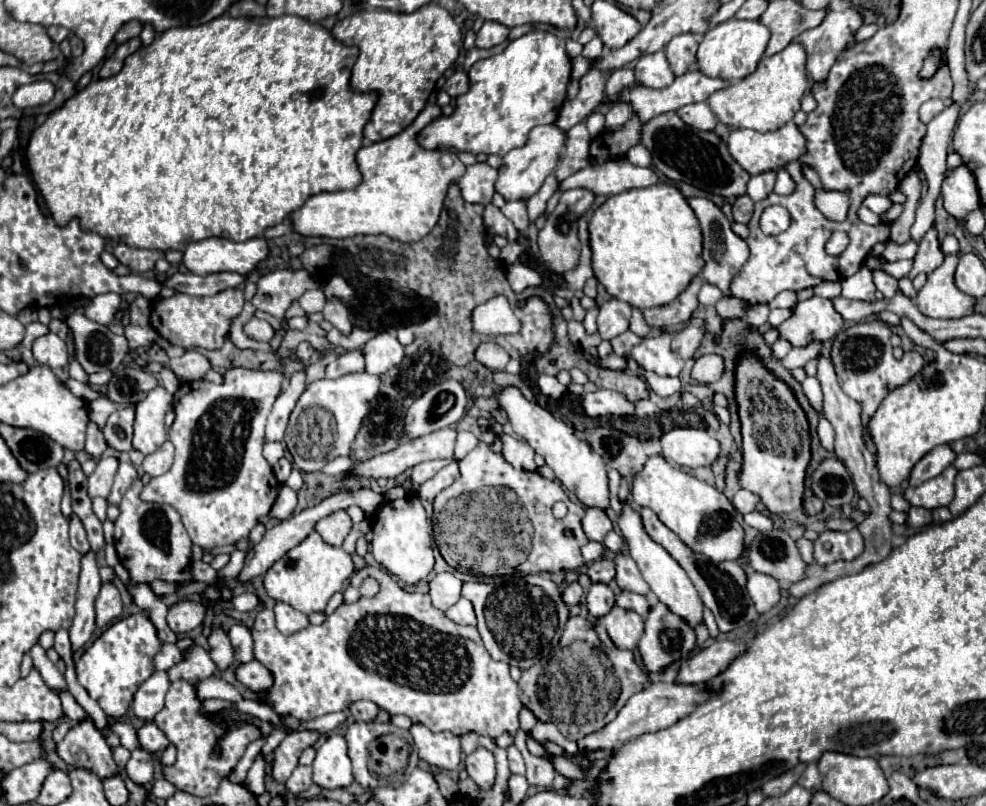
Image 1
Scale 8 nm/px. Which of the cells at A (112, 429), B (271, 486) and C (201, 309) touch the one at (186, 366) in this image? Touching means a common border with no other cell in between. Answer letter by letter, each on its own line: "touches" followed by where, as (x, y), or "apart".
A: apart
B: touches (195, 379)
C: touches (192, 348)

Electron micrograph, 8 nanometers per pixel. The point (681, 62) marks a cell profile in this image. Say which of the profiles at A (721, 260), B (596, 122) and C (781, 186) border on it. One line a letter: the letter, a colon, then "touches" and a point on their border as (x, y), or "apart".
A: apart
B: apart
C: apart

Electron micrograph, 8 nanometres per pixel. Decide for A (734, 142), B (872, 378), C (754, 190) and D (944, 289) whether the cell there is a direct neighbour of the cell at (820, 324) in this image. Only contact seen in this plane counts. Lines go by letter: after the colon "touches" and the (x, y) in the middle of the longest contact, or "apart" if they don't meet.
A: apart
B: touches (839, 331)
C: apart
D: apart

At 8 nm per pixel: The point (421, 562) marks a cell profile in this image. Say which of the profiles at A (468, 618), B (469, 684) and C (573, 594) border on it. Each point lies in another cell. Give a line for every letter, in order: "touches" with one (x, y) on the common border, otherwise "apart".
A: apart
B: touches (390, 574)
C: apart

